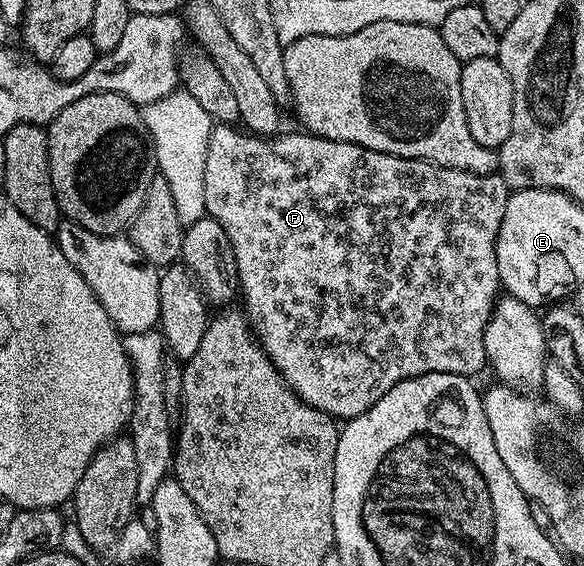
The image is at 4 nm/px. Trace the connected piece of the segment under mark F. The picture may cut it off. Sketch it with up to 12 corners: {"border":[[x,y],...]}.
{"border":[[436,25],[284,47],[205,213],[334,420],[486,369],[509,185]]}

